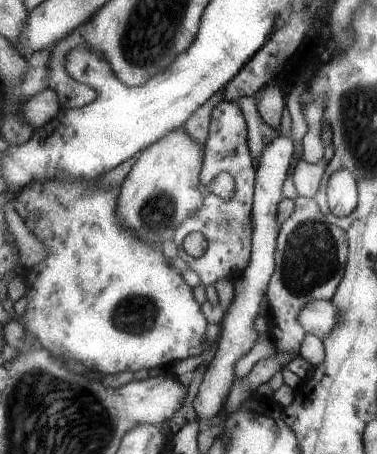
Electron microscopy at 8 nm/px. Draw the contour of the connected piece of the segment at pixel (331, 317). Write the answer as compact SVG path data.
M319 299L311 302L297 319L304 324L306 330L325 340L333 330L337 330L337 322L341 322L341 310L335 300Z

